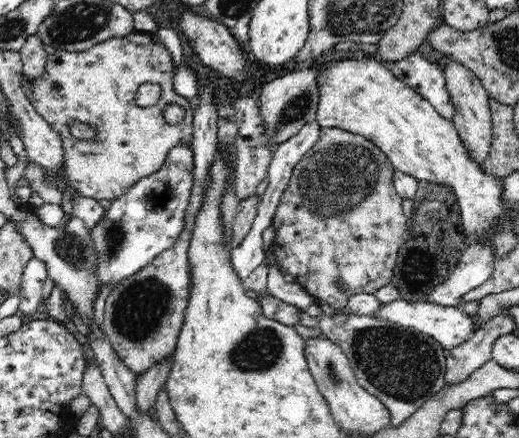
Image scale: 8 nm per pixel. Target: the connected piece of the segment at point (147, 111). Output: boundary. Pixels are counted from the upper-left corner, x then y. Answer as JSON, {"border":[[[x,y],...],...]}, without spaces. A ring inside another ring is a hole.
{"border":[[[131,32],[125,37],[114,37],[82,52],[55,50],[48,55],[45,73],[36,80],[22,78],[25,96],[35,111],[51,124],[51,127],[62,137],[66,165],[64,173],[68,181],[85,197],[110,199],[113,201],[123,195],[125,189],[135,185],[140,179],[149,177],[159,171],[166,160],[170,149],[175,146],[189,146],[193,141],[194,101],[177,94],[174,90],[175,66],[171,53],[159,40],[155,32]],[[143,83],[159,85],[161,97],[154,106],[139,106],[135,102],[137,90]],[[167,103],[178,103],[185,108],[184,120],[177,125],[165,122],[163,107]],[[77,119],[86,121],[98,129],[94,142],[81,141],[71,135],[69,121]]]}

